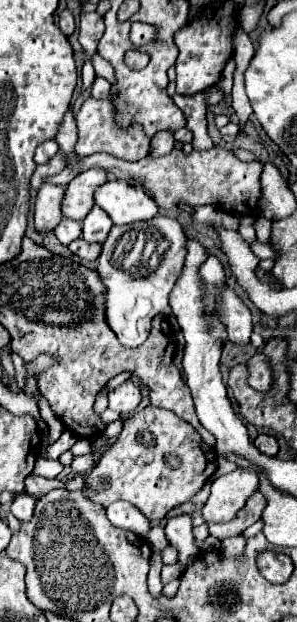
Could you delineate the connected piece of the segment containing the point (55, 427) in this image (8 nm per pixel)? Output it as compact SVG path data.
M39 395L38 407L41 417L49 427L49 435L42 438L43 447L47 447L47 445L51 445L51 443L54 443L61 436L65 427L53 413L47 399L43 395Z

